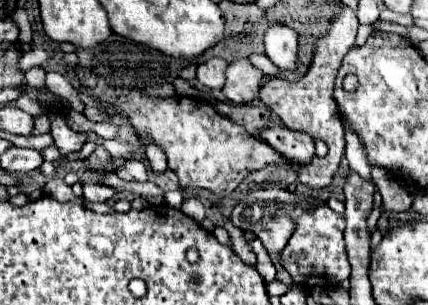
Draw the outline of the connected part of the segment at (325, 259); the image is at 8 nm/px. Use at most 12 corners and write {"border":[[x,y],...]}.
{"border":[[303,199],[279,253],[293,283],[331,289],[349,279],[343,215]]}

